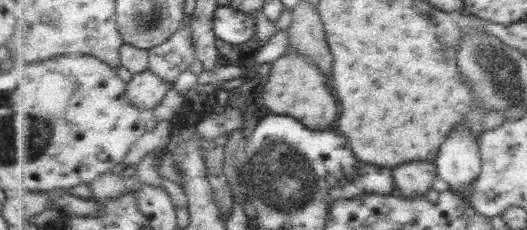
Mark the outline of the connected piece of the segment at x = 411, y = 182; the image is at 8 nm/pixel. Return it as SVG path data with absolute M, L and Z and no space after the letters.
M437 161L408 162L394 170L398 193L416 198L427 195L439 176Z

